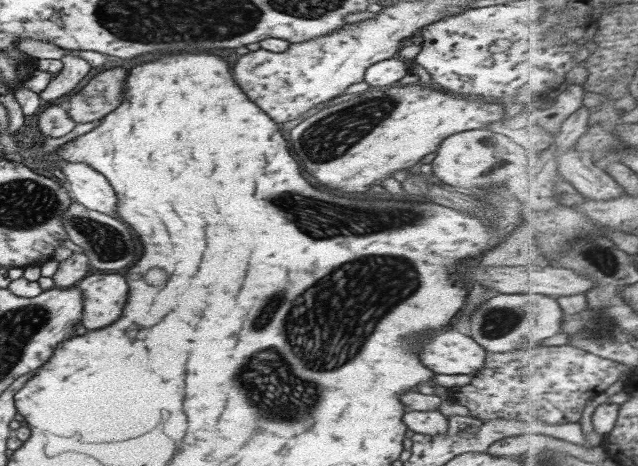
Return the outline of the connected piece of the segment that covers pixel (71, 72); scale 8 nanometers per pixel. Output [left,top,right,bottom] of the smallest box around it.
[38,53,92,101]

